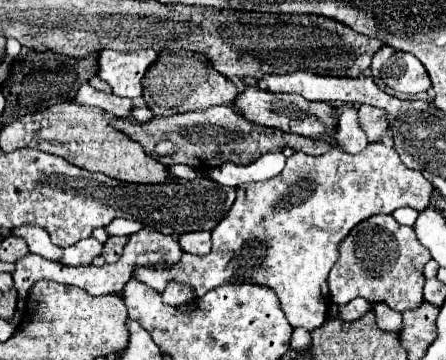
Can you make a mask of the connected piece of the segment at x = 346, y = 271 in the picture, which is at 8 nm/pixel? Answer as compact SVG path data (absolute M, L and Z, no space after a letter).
M372 216L354 226L338 246L338 260L328 276L332 302L344 304L360 296L372 304L384 302L396 312L412 310L424 302L422 270L430 258L428 250L416 242L414 228L398 224L392 216Z

